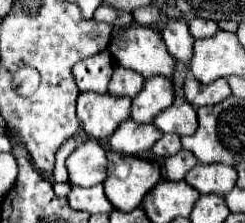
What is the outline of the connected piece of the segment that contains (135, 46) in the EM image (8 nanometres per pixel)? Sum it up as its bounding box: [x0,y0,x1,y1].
[108,26,176,78]

